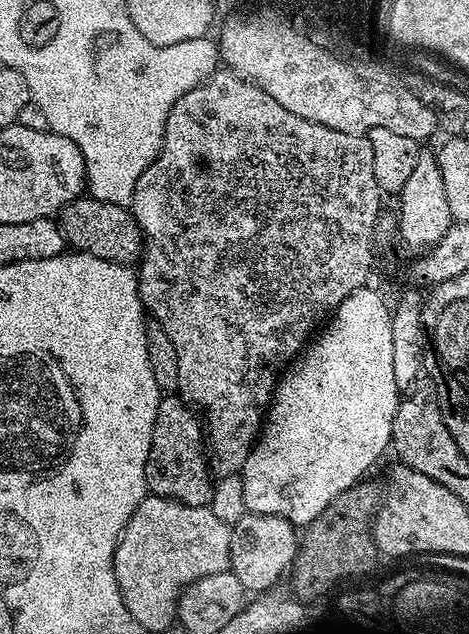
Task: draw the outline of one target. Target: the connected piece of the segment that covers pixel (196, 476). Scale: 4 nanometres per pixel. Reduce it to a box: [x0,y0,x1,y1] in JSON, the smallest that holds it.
[146,395,213,506]

